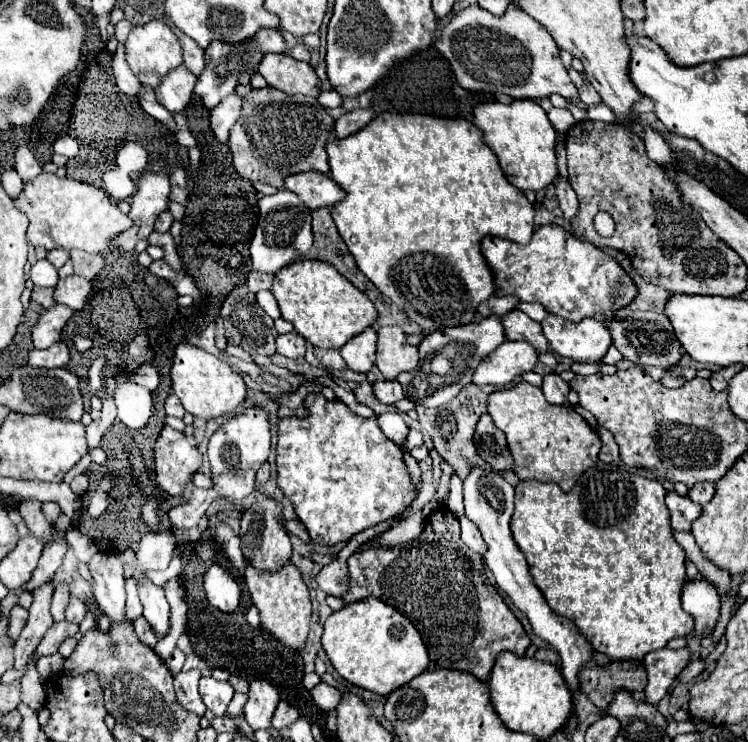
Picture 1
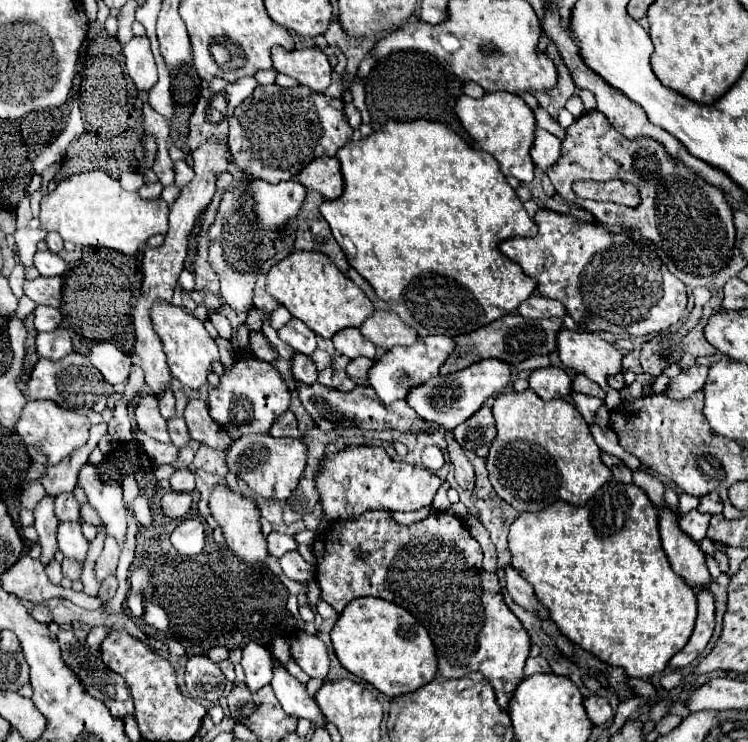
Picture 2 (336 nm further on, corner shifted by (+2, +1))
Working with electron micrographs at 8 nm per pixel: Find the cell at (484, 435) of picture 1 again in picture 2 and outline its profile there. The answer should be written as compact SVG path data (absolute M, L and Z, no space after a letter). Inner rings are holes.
M482 405L470 419L466 419L466 423L454 429L454 435L464 449L474 451L478 457L488 457L488 449L496 437L496 427L490 407Z

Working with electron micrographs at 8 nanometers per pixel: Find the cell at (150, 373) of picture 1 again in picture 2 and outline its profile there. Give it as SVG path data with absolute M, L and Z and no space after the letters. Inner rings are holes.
M172 417L168 421L168 431L170 431L170 439L176 447L184 447L190 441L190 435L186 431L186 423L182 417Z

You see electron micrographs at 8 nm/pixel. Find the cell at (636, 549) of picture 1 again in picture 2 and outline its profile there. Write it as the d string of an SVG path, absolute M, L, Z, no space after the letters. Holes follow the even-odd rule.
M608 481L606 485L602 485L594 497L588 499L586 505L570 505L566 501L560 503L552 503L550 507L536 511L536 513L520 513L514 523L510 525L510 533L508 533L508 547L512 553L512 567L534 587L536 597L540 599L542 605L546 605L550 609L550 615L554 619L554 623L558 625L560 633L564 637L568 637L572 643L578 643L582 649L594 653L596 657L600 657L602 661L610 663L610 665L620 665L626 669L626 673L630 677L650 677L654 673L660 673L670 657L682 649L694 629L694 619L696 619L696 593L692 587L686 587L686 583L682 583L682 579L678 579L678 575L674 575L666 553L662 551L662 543L660 543L660 531L658 531L658 511L654 507L654 503L650 503L650 499L644 495L644 491L636 485L626 485L620 481Z

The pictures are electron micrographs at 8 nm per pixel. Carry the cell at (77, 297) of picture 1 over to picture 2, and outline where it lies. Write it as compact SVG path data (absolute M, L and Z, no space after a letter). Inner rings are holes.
M38 277L24 283L24 293L36 305L60 307L62 303L62 277Z

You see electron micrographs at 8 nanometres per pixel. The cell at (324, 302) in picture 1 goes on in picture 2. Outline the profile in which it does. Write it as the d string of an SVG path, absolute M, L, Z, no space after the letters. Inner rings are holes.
M292 251L268 271L266 293L282 303L292 317L306 323L316 335L332 339L338 329L360 327L374 313L374 305L324 253Z

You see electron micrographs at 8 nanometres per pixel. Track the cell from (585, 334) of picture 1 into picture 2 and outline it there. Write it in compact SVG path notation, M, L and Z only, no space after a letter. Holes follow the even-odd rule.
M560 329L556 335L556 349L564 367L584 373L588 379L606 387L606 377L614 375L614 367L620 367L620 351L604 341L598 333Z

